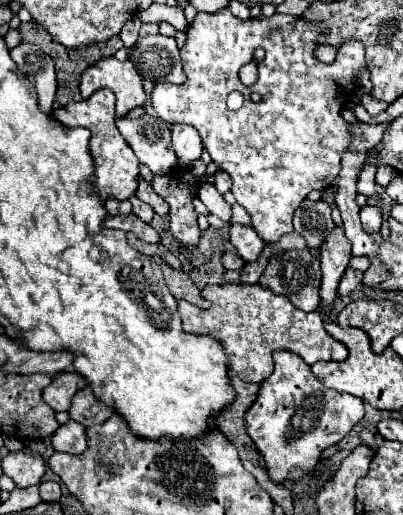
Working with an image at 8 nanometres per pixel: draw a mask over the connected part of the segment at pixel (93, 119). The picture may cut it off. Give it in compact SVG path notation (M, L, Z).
M99 89L85 101L69 103L67 107L55 109L53 117L57 121L61 121L65 127L85 127L91 131L89 151L91 151L91 157L95 161L93 187L97 191L99 201L105 203L107 199L119 199L119 201L129 199L137 189L139 159L115 127L115 93L109 89Z

